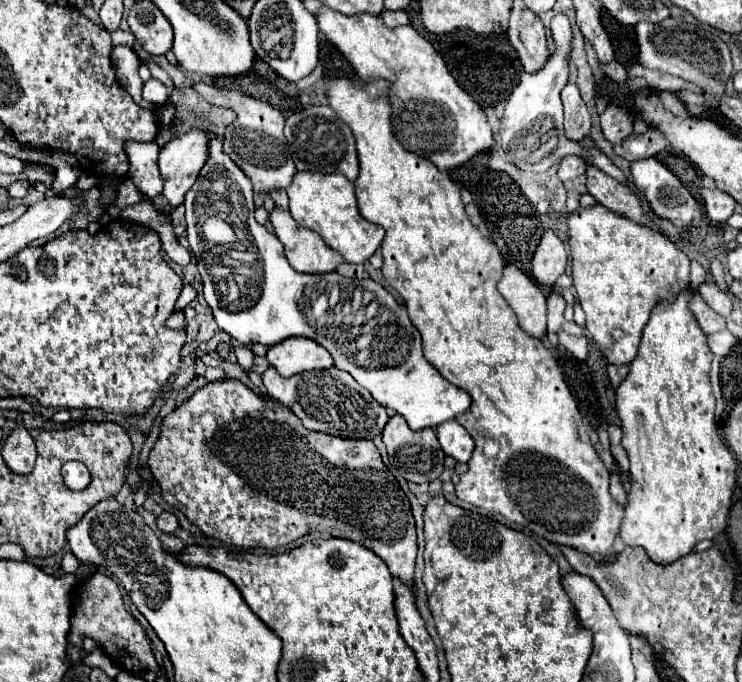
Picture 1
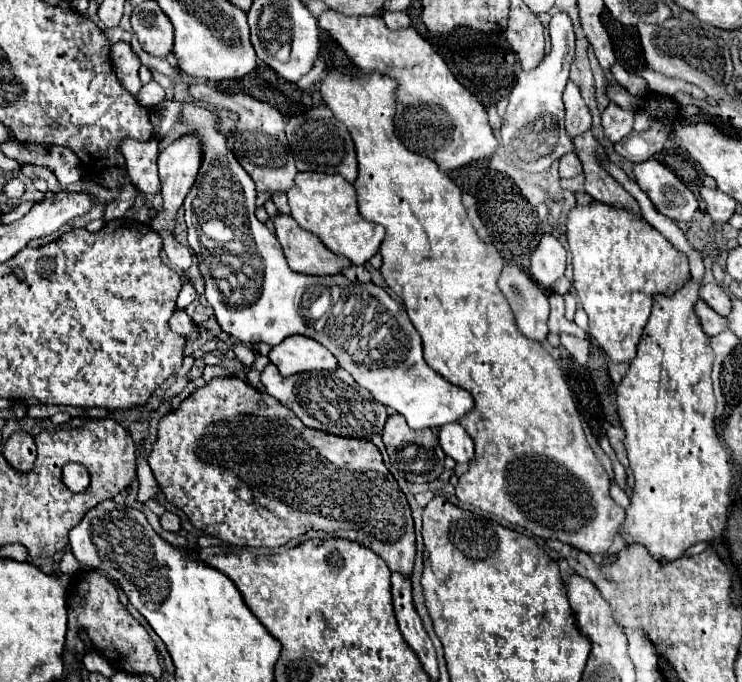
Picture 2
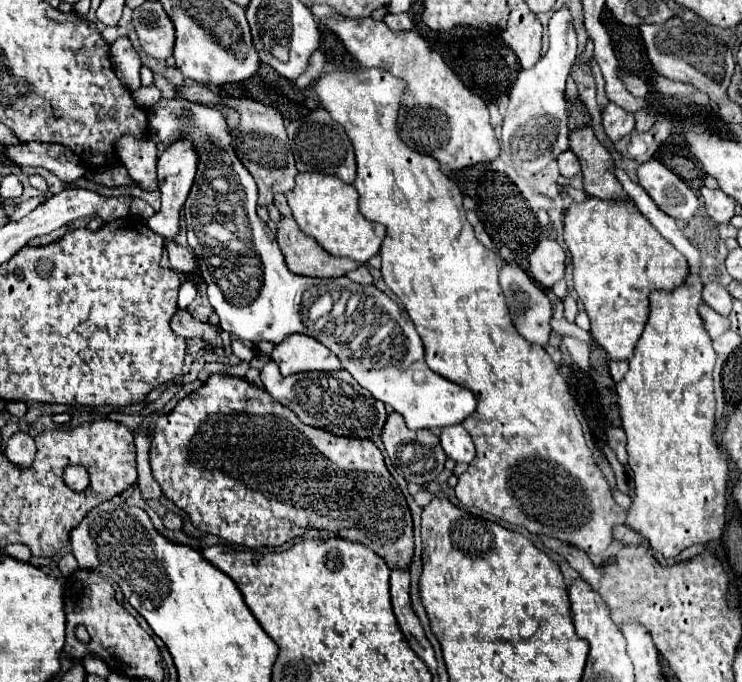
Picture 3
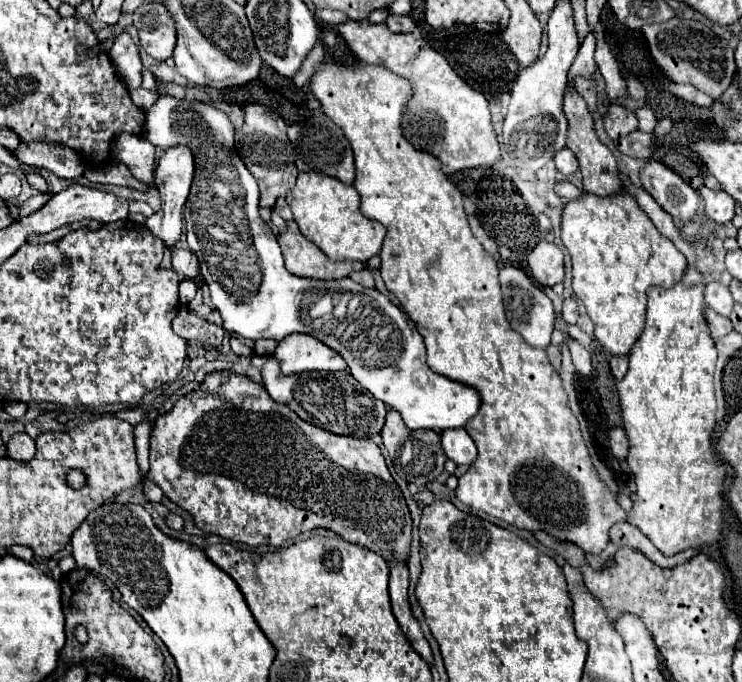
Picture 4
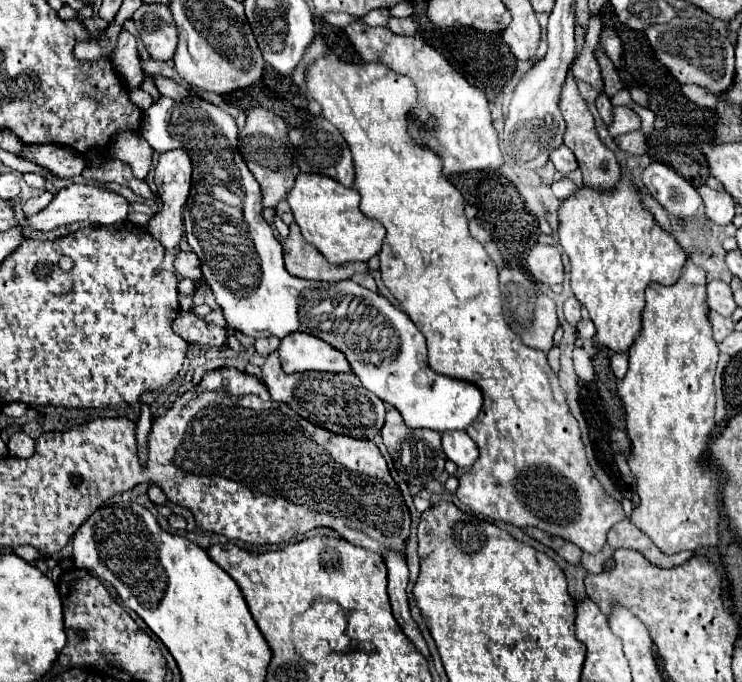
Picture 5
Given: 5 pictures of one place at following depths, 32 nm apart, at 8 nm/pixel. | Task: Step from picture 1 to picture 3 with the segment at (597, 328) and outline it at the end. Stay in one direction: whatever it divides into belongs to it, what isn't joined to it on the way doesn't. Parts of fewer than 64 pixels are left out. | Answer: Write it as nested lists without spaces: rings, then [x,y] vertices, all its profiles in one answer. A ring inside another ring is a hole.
[[[588,196],[582,204],[570,204],[564,214],[564,242],[572,256],[574,290],[592,322],[592,336],[614,358],[628,360],[648,320],[648,294],[652,290],[674,290],[688,274],[688,262],[660,232],[646,220],[636,204],[626,200],[600,200]]]

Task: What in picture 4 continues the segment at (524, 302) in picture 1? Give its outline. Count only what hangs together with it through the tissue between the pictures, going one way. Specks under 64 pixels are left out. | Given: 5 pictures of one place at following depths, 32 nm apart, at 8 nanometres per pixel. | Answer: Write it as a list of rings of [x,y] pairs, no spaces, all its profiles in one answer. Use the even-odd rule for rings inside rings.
[[[504,266],[500,270],[500,286],[502,286],[502,296],[504,296],[504,308],[506,308],[506,318],[514,332],[518,332],[526,344],[536,346],[546,350],[550,346],[550,338],[554,332],[556,324],[556,312],[552,300],[540,290],[540,286],[522,270],[514,266]]]

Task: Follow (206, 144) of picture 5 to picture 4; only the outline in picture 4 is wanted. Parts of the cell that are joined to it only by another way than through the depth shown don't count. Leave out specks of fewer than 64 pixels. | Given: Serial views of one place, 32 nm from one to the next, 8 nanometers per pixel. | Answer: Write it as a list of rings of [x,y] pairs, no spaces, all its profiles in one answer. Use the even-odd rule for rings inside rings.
[[[160,96],[154,106],[146,110],[146,122],[142,128],[142,136],[150,140],[158,150],[166,150],[178,144],[186,144],[194,152],[194,180],[190,196],[184,204],[184,222],[186,222],[186,236],[190,250],[200,260],[200,274],[204,282],[210,286],[210,296],[214,306],[220,310],[224,320],[224,330],[230,334],[240,334],[244,338],[260,340],[260,338],[274,338],[282,340],[288,334],[304,332],[310,334],[332,350],[336,350],[348,364],[350,374],[378,400],[388,404],[390,408],[398,410],[408,428],[428,428],[442,432],[446,428],[464,428],[480,410],[480,394],[466,384],[450,380],[430,370],[426,364],[426,346],[424,338],[416,330],[414,322],[394,306],[384,294],[378,290],[362,288],[360,284],[352,282],[350,278],[344,280],[310,280],[292,276],[284,268],[282,250],[278,238],[272,234],[272,228],[260,218],[260,190],[256,178],[244,166],[236,152],[234,144],[236,128],[228,114],[218,110],[206,102],[192,102],[192,100],[176,100],[170,96]],[[220,226],[224,230],[222,236],[214,238],[208,234],[206,228]],[[352,296],[360,296],[362,300],[348,300]],[[324,302],[330,302],[326,308]]]

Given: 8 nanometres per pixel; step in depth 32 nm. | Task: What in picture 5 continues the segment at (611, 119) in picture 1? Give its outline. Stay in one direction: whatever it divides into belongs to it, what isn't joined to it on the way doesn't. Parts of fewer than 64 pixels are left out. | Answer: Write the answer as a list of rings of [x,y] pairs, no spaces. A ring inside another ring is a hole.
[[[614,106],[614,124],[608,126],[610,136],[618,136],[618,134],[626,134],[626,132],[634,132],[640,130],[640,116],[628,108],[628,106]]]

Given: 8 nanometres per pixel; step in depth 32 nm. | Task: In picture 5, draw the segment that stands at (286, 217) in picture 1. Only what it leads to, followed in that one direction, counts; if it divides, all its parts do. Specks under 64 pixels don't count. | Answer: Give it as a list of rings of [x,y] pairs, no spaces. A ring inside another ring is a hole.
[[[296,224],[290,226],[290,236],[282,248],[284,248],[286,270],[296,278],[318,280],[318,282],[340,282],[352,278],[354,272],[368,270],[364,262],[350,262],[346,266],[328,264],[326,258],[302,238],[300,228]]]

